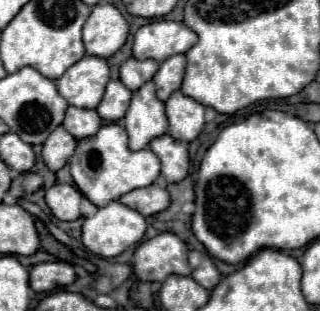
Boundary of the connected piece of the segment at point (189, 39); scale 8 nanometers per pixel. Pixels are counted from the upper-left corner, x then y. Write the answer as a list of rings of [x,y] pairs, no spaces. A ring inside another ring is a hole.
[[[151,21],[143,25],[133,39],[133,57],[139,61],[153,59],[163,61],[171,55],[185,53],[189,47],[195,45],[197,35],[185,25],[175,21]]]

